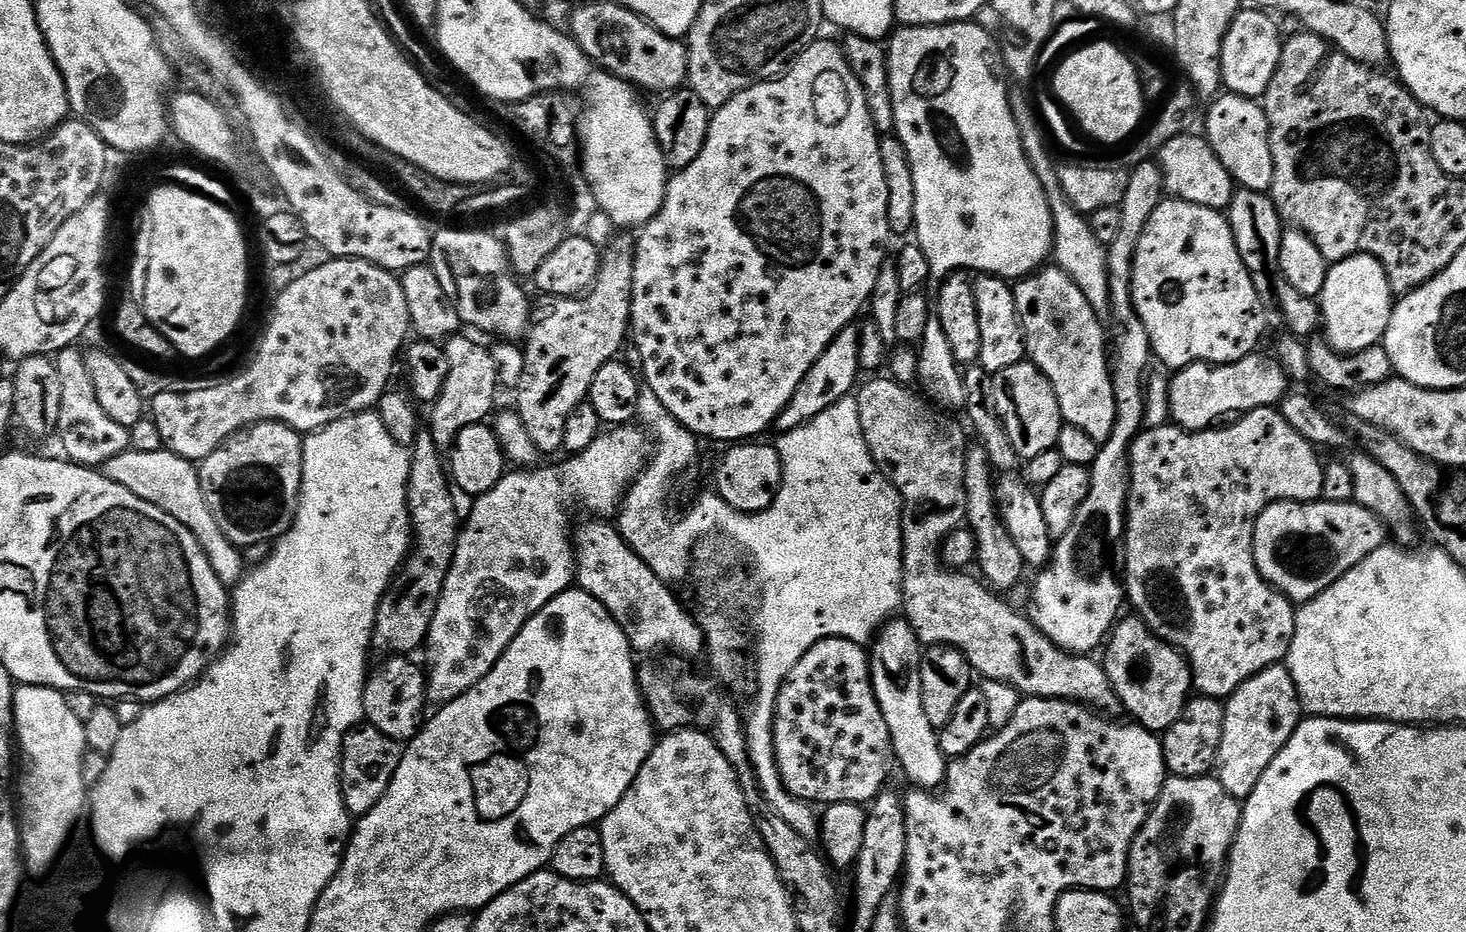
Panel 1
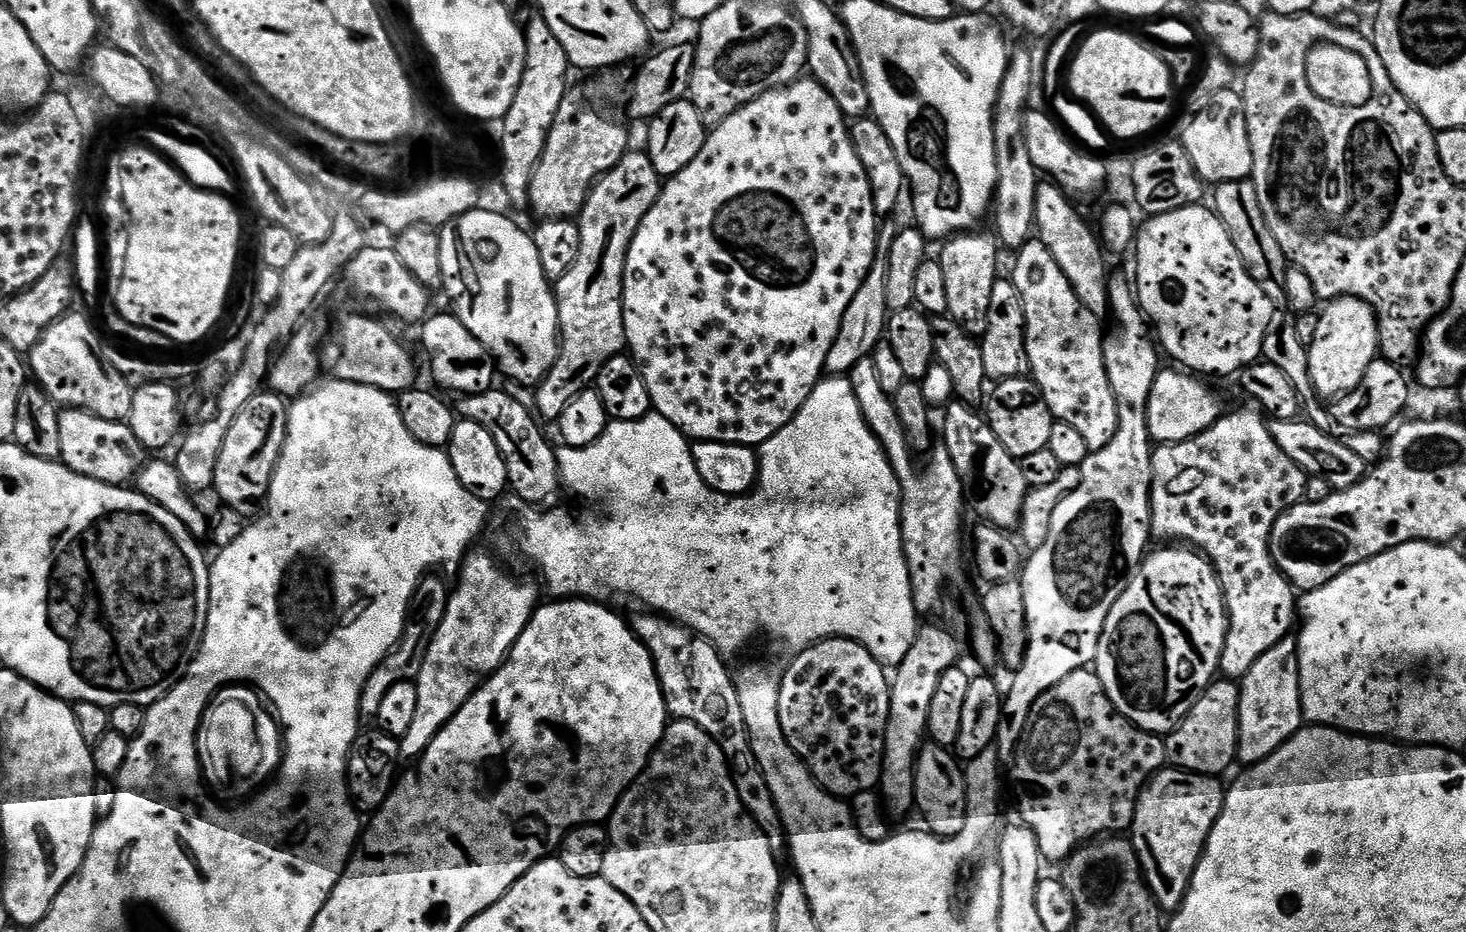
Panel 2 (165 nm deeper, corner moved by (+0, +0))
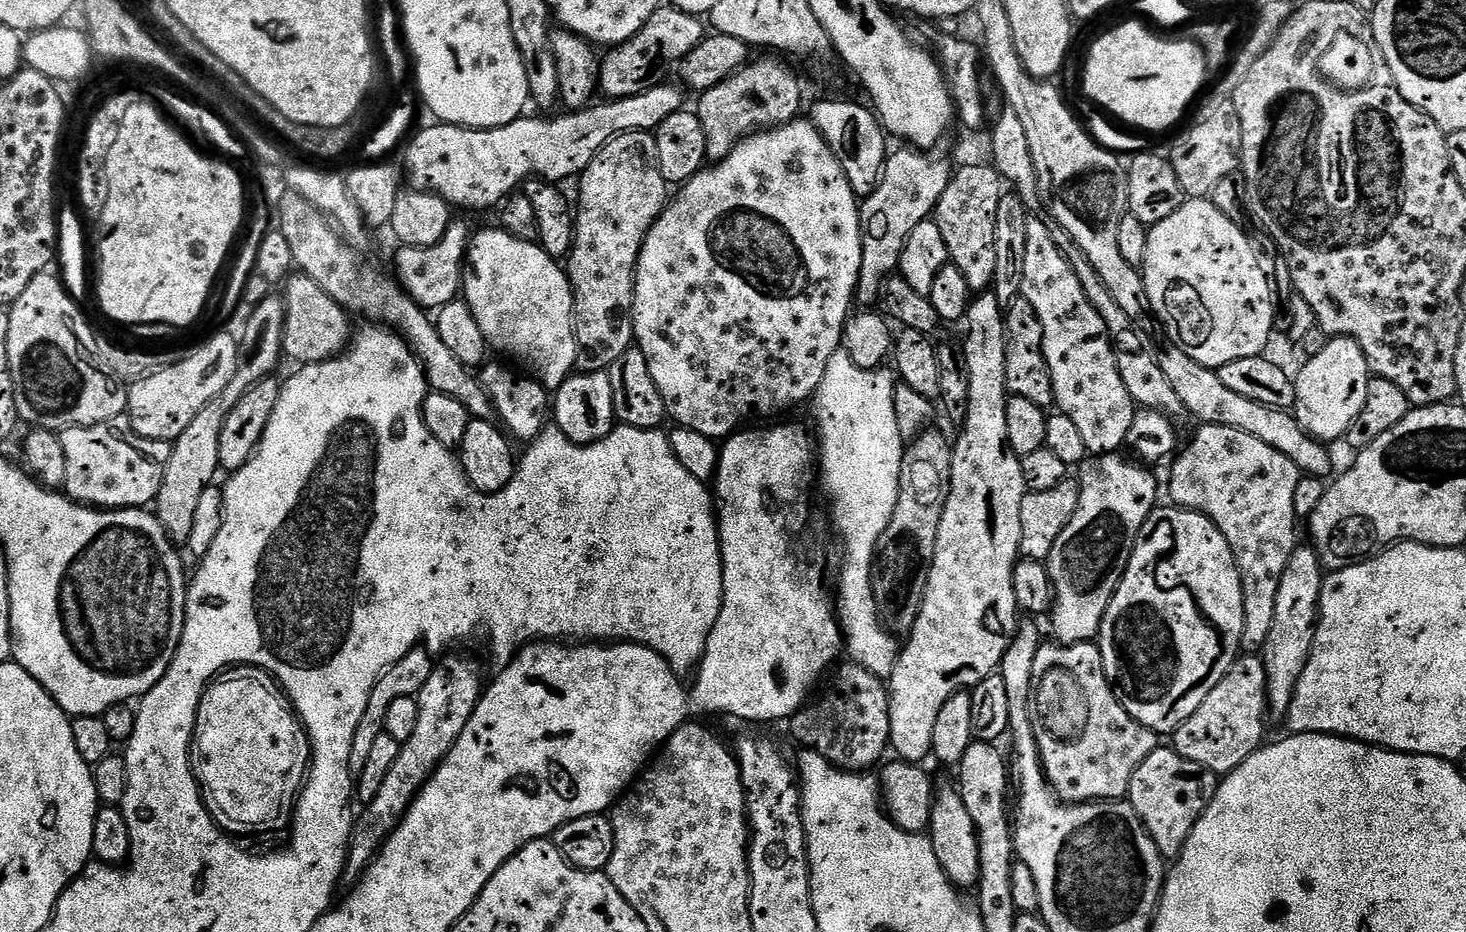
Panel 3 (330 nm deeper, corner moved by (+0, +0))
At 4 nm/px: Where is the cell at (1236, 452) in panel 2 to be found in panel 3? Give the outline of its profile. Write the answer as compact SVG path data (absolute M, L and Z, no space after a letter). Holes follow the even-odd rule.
M1200 424L1197 429L1192 441L1185 446L1184 453L1182 448L1179 455L1171 461L1173 464L1172 473L1168 476L1168 492L1172 495L1171 503L1175 507L1201 512L1214 521L1218 530L1222 530L1222 538L1226 538L1234 554L1242 582L1244 625L1240 647L1245 653L1256 654L1263 649L1266 638L1270 638L1274 605L1278 603L1278 582L1282 582L1286 562L1290 562L1290 554L1298 547L1294 489L1298 486L1302 473L1298 466L1294 466L1294 462L1290 462L1290 458L1286 458L1286 454L1278 454L1274 446L1266 446L1262 438L1254 438L1254 434L1246 434L1246 430L1234 430L1230 426L1217 424Z

